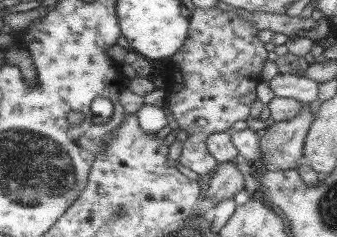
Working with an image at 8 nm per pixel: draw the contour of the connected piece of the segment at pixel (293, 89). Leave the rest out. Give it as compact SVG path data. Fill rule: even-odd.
M279 74L270 82L276 97L300 100L304 104L320 99L321 86L317 80L295 74Z

